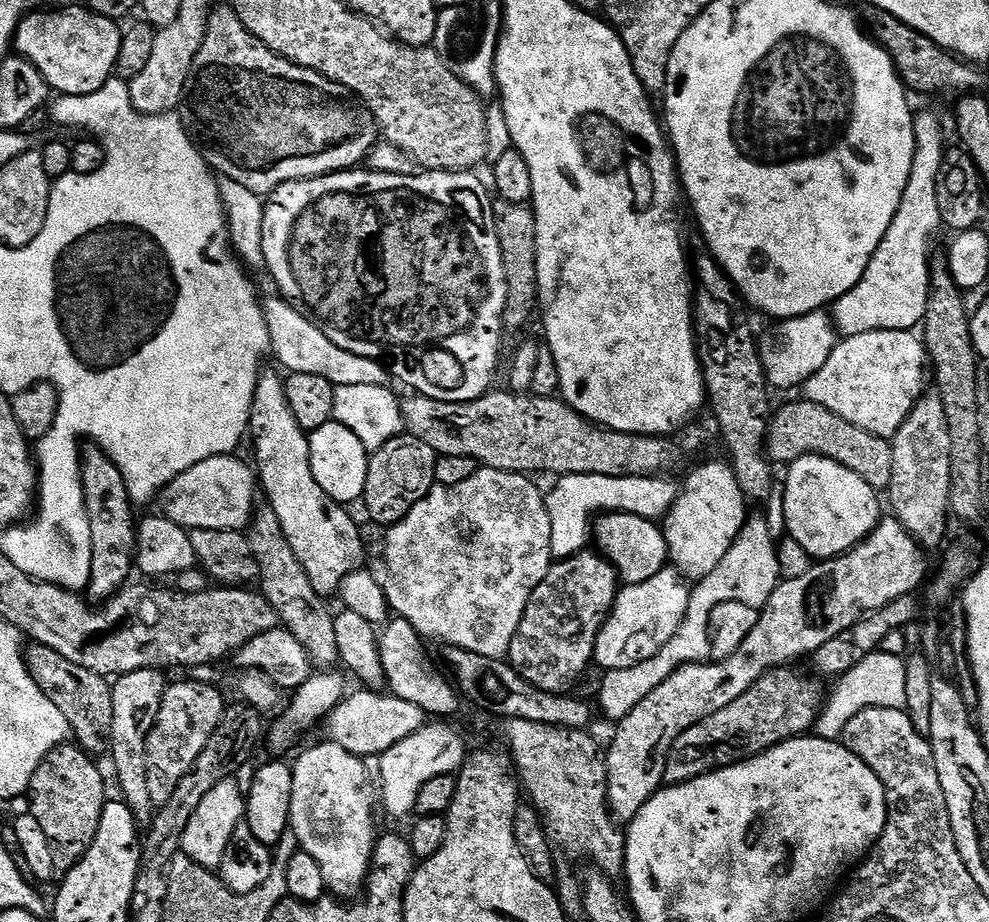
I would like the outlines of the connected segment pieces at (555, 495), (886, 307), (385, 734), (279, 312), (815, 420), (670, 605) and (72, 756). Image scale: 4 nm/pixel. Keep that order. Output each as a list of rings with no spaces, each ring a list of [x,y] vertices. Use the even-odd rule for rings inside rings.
[[[570,474],[555,481],[552,493],[547,493],[548,513],[550,514],[550,546],[556,560],[565,560],[589,547],[594,532],[594,518],[605,512],[629,512],[647,520],[659,521],[667,516],[678,495],[678,484],[664,474],[654,476],[607,476],[606,474]]]
[[[924,112],[921,116],[919,113],[915,122],[916,153],[900,209],[890,230],[886,230],[886,238],[882,238],[874,258],[870,258],[870,266],[866,266],[860,281],[834,305],[834,323],[841,337],[866,334],[867,331],[912,330],[923,321],[926,314],[932,277],[930,261],[934,249],[924,244],[922,237],[908,236],[912,232],[908,220],[919,214],[920,207],[931,209],[938,202],[938,170],[942,170],[946,143],[944,128],[934,113]]]
[[[380,690],[359,691],[353,696],[352,693],[345,695],[340,705],[332,709],[332,713],[326,717],[327,739],[331,743],[342,746],[361,758],[379,758],[386,750],[390,750],[390,746],[402,742],[402,738],[410,738],[410,734],[424,727],[426,713],[414,706],[414,702],[406,702]]]
[[[275,295],[269,300],[265,299],[263,305],[268,333],[272,338],[271,351],[274,356],[276,352],[277,358],[280,359],[281,366],[279,365],[279,367],[281,369],[288,368],[289,373],[319,374],[321,378],[326,378],[337,388],[342,386],[385,386],[389,383],[389,369],[381,361],[374,358],[362,358],[362,354],[350,354],[350,350],[342,350],[342,346],[335,344],[324,333],[319,323],[314,322],[311,315],[305,314],[299,307],[296,309],[292,305],[295,303],[289,302],[283,295]]]
[[[805,398],[792,400],[771,413],[766,451],[776,466],[793,464],[803,456],[825,456],[846,466],[846,470],[854,470],[862,482],[877,490],[887,490],[894,474],[894,454],[887,439],[867,433]]]
[[[666,566],[646,582],[621,587],[616,596],[616,605],[612,607],[596,639],[595,663],[600,663],[604,670],[618,671],[654,658],[654,654],[658,654],[658,650],[662,650],[662,646],[678,634],[686,618],[690,597],[687,583],[689,581],[679,568]]]
[[[75,743],[60,744],[45,758],[42,766],[38,766],[32,779],[31,815],[38,818],[42,830],[46,830],[46,838],[52,843],[56,874],[68,873],[88,853],[102,822],[106,803],[104,776],[87,755],[91,756]]]

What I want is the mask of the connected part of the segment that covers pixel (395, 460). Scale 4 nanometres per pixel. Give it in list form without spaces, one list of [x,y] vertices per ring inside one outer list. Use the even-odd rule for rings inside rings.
[[[401,434],[371,453],[362,505],[376,524],[397,524],[436,484],[436,451],[411,434]]]

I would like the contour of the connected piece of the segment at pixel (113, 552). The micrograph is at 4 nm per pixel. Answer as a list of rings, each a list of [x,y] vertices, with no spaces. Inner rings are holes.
[[[88,442],[81,447],[80,481],[90,522],[92,547],[86,596],[89,601],[103,602],[116,595],[133,579],[136,568],[138,516],[132,513],[134,505],[126,490],[126,478],[122,478],[122,470],[118,470],[118,466],[97,444]]]

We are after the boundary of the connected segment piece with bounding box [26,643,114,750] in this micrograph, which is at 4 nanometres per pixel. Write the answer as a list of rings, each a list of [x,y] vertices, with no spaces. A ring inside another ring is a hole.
[[[33,643],[27,649],[26,659],[30,674],[38,682],[38,686],[47,694],[50,702],[54,702],[54,706],[58,706],[58,710],[62,710],[62,714],[66,714],[66,722],[70,722],[75,739],[88,750],[98,747],[103,740],[105,743],[105,734],[111,733],[114,722],[112,684],[105,677],[94,674],[83,666],[74,666],[74,662],[62,658],[62,654],[58,654],[58,650],[50,650],[41,644]],[[91,708],[100,712],[97,714],[96,720],[91,720],[90,717],[80,713],[88,712]]]

